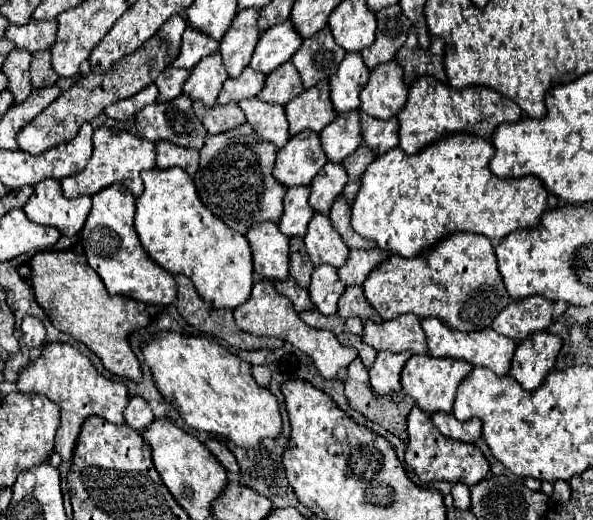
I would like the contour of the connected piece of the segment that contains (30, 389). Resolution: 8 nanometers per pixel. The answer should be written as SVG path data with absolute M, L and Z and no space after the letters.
M48 342L42 346L42 352L36 360L32 360L28 366L20 370L20 376L16 380L18 392L22 394L44 394L52 402L58 402L62 408L60 426L54 440L54 450L62 456L62 462L72 460L74 442L78 438L80 426L88 416L104 416L112 424L122 424L122 412L130 400L128 390L124 384L114 382L110 378L104 378L92 364L92 360L82 354L76 346L64 344L64 342Z

